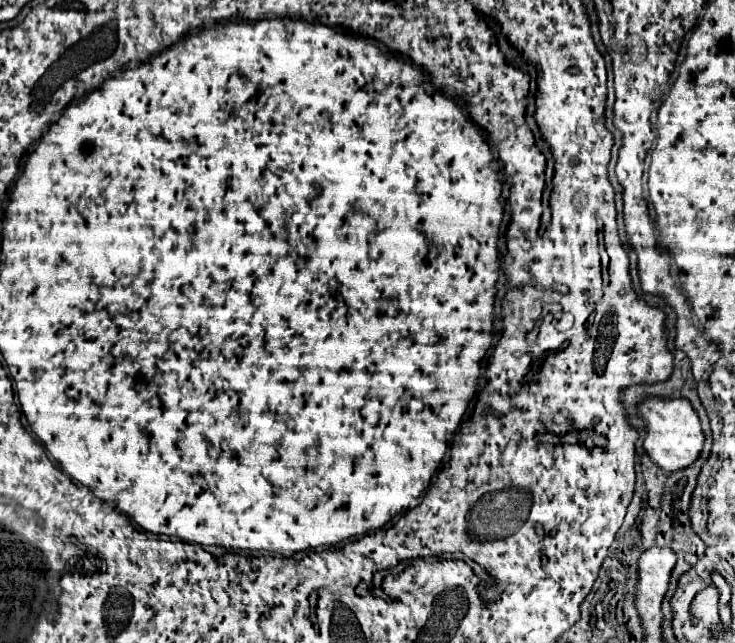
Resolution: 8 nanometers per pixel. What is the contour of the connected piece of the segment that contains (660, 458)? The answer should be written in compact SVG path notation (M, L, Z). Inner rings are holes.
M647 396L637 404L639 418L647 428L647 438L643 442L649 458L665 472L675 472L687 468L703 448L703 430L699 418L687 398L661 398Z

